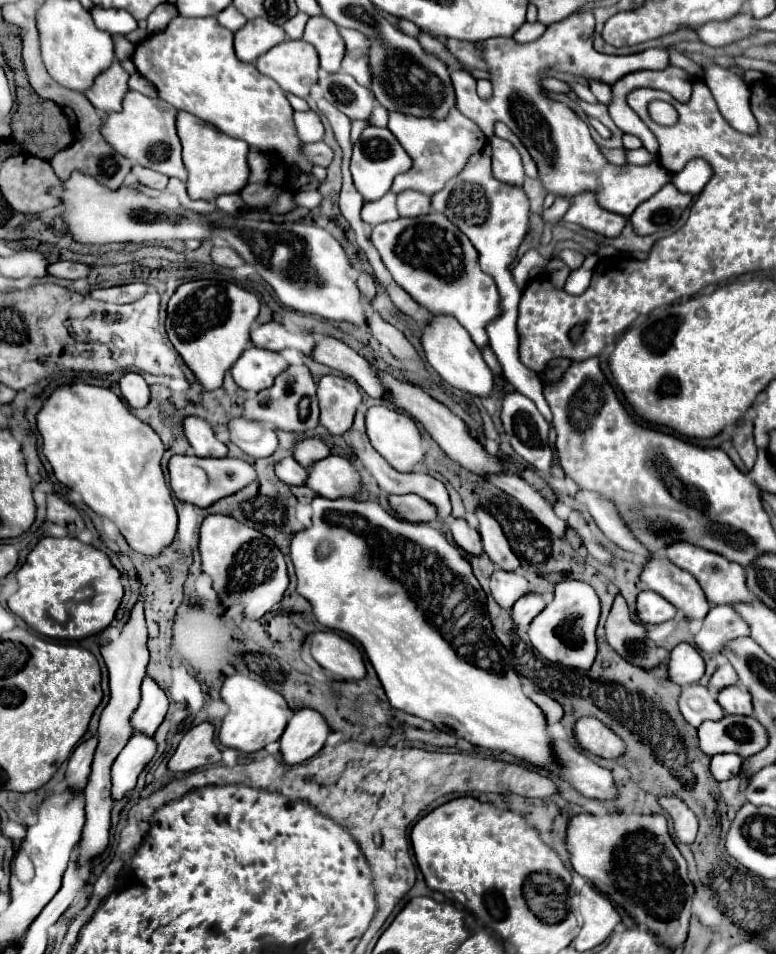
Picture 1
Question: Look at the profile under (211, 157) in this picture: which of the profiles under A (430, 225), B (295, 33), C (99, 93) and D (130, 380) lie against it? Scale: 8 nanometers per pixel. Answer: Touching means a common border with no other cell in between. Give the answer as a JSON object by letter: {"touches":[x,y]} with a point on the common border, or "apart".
{"A":"apart","B":"apart","C":"apart","D":"apart"}

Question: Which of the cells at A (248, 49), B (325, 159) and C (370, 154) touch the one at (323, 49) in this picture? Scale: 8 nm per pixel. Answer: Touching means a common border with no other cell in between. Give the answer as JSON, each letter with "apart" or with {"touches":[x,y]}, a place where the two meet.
{"A":"apart","B":"apart","C":"apart"}

